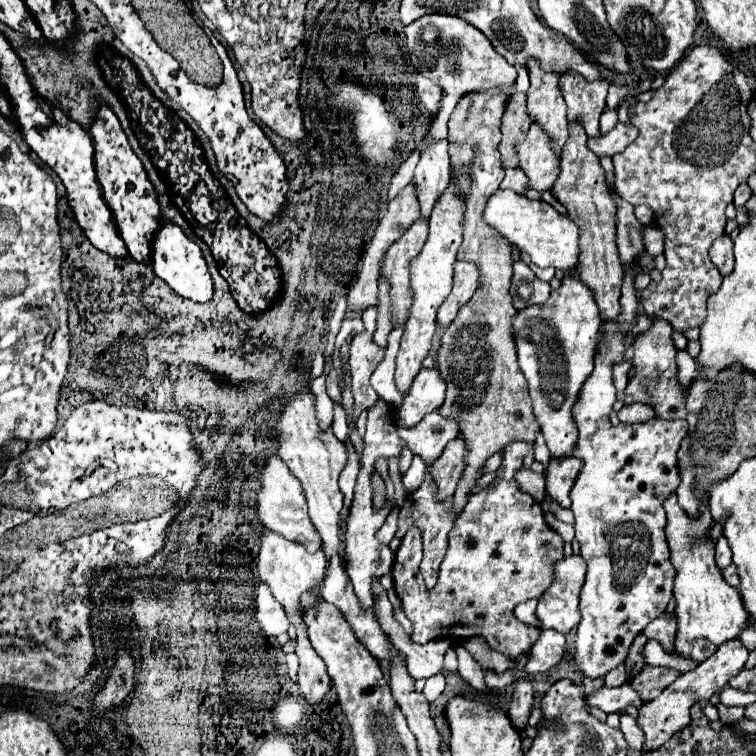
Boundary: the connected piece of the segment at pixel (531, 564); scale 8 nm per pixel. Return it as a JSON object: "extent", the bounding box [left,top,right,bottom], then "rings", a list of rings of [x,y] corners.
{"extent":[391,440,565,658],"rings":[[[525,440],[509,442],[503,448],[503,462],[495,472],[495,480],[471,494],[457,516],[449,532],[449,548],[439,568],[439,580],[425,596],[421,596],[422,577],[417,576],[423,557],[421,531],[411,527],[403,536],[391,574],[403,612],[413,624],[413,642],[427,644],[435,638],[483,636],[495,650],[517,658],[521,652],[531,650],[539,638],[535,626],[527,626],[513,616],[513,608],[543,596],[553,582],[555,564],[565,554],[563,538],[545,522],[541,504],[523,492],[515,480],[529,452],[533,452],[533,444]]]}

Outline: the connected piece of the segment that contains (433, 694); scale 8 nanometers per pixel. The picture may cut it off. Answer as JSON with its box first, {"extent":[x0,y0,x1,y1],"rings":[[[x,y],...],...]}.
{"extent":[423,674,445,702],"rings":[[[439,674],[439,676],[433,676],[433,678],[427,678],[427,684],[423,688],[423,694],[429,702],[433,702],[441,692],[445,690],[445,676]]]}

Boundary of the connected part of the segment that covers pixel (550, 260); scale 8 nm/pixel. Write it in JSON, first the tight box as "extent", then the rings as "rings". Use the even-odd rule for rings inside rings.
{"extent":[485,190,579,270],"rings":[[[497,190],[491,194],[485,206],[485,222],[497,230],[503,238],[507,238],[513,246],[527,252],[531,262],[539,268],[557,268],[557,270],[577,270],[579,256],[579,230],[565,214],[559,214],[545,200],[531,200],[513,190]]]}

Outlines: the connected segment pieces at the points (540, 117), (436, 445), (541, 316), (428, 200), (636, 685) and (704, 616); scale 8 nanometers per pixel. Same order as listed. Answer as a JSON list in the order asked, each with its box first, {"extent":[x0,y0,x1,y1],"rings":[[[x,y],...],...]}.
[{"extent":[527,58,567,154],"rings":[[[537,58],[527,60],[531,86],[527,90],[527,110],[533,122],[541,124],[551,140],[553,150],[559,154],[567,140],[567,108],[559,90],[559,74],[545,72]]]},{"extent":[397,408,459,464],"rings":[[[439,408],[433,410],[429,416],[425,416],[415,428],[403,430],[397,424],[399,438],[407,442],[413,454],[419,454],[421,458],[425,458],[427,464],[437,460],[437,456],[441,456],[447,442],[455,438],[457,432],[459,432],[457,420],[441,416]]]},{"extent":[513,274,601,456],"rings":[[[565,274],[561,286],[551,292],[549,300],[539,306],[527,306],[513,316],[513,334],[519,368],[529,382],[533,412],[547,440],[551,456],[569,456],[577,440],[573,428],[573,400],[581,384],[593,370],[593,352],[601,330],[601,316],[593,290],[577,274]]]},{"extent":[415,140,451,216],"rings":[[[429,140],[427,146],[421,150],[419,164],[415,168],[415,186],[417,198],[421,204],[421,216],[429,216],[437,196],[447,188],[451,178],[451,164],[449,164],[449,140]]]},{"extent":[629,668,679,702],"rings":[[[671,668],[641,670],[637,676],[633,676],[629,680],[629,684],[641,696],[643,702],[651,702],[665,690],[665,686],[669,686],[673,680],[677,680],[677,676],[679,676],[679,672],[671,670]]]},{"extent":[663,490,747,662],"rings":[[[697,490],[701,496],[699,516],[689,516],[677,502],[677,494],[673,492],[665,502],[663,508],[667,512],[667,542],[671,548],[671,562],[675,566],[675,584],[673,584],[673,598],[677,602],[675,616],[677,616],[677,638],[675,638],[675,652],[677,656],[691,658],[693,662],[702,662],[713,656],[719,644],[725,640],[733,640],[739,636],[741,624],[747,620],[747,612],[741,602],[741,594],[737,588],[729,586],[715,564],[715,544],[709,536],[709,528],[713,524],[709,502],[703,500],[703,492]]]}]

